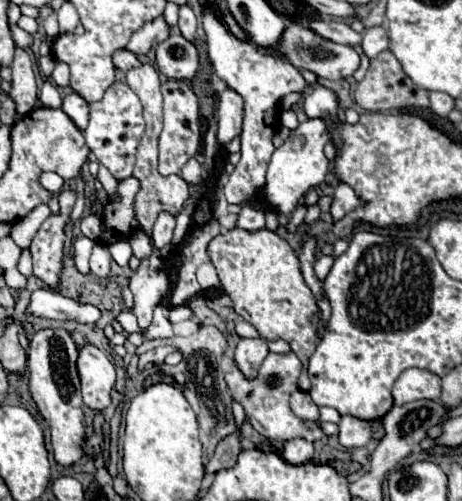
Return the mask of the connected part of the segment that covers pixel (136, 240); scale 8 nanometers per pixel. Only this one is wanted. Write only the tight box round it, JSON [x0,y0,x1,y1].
[128,231,152,259]

